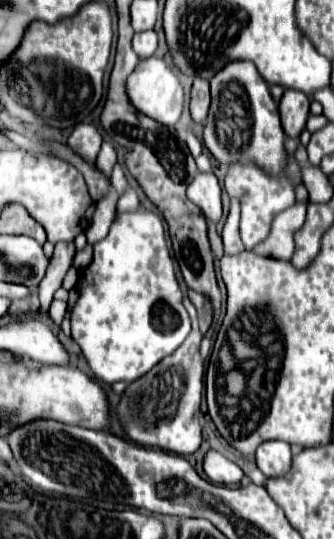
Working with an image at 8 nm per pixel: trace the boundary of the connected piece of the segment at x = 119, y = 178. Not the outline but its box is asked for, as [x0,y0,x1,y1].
[110,163,127,195]

